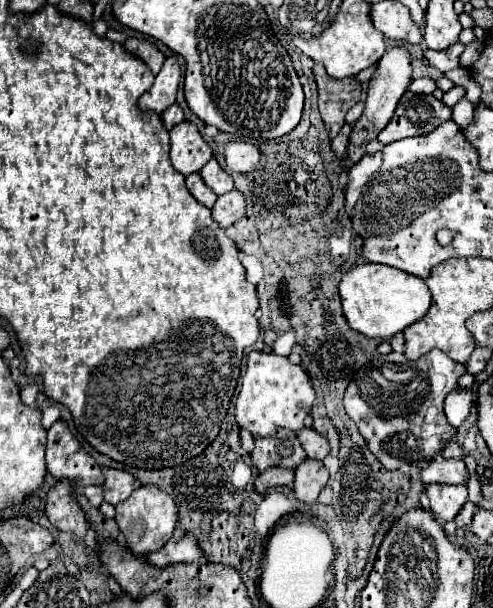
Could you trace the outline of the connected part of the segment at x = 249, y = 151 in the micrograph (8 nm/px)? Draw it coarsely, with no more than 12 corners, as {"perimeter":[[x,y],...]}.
{"perimeter":[[226,143],[230,171],[258,167],[260,151],[250,143]]}

